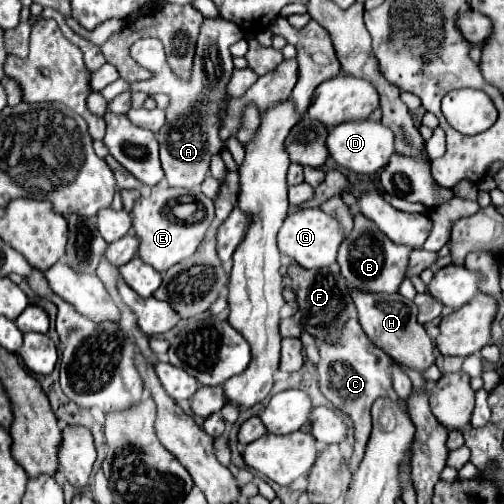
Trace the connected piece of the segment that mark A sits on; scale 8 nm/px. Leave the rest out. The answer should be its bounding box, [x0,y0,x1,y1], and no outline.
[130,17,244,189]

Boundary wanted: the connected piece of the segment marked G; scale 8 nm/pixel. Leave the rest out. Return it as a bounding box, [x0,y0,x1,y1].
[280,209,346,269]

